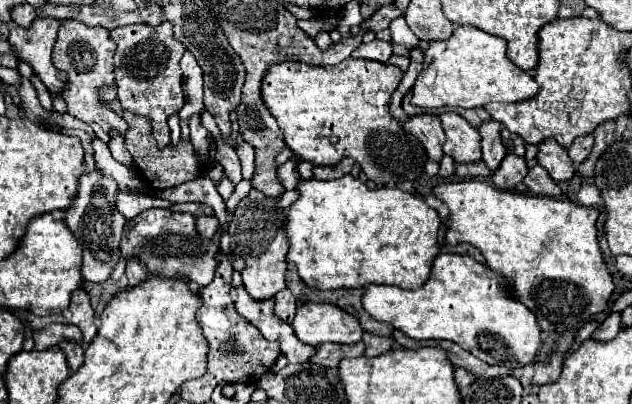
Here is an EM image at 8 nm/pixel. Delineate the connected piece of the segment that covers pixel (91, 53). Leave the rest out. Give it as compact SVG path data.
M62 21L56 37L56 45L52 49L52 63L56 69L64 71L68 81L62 89L62 97L68 103L68 113L80 121L96 123L106 133L118 129L120 135L126 135L128 123L116 115L116 111L100 99L102 89L116 89L114 81L114 55L116 45L108 37L108 29L104 27L86 27L80 21Z

